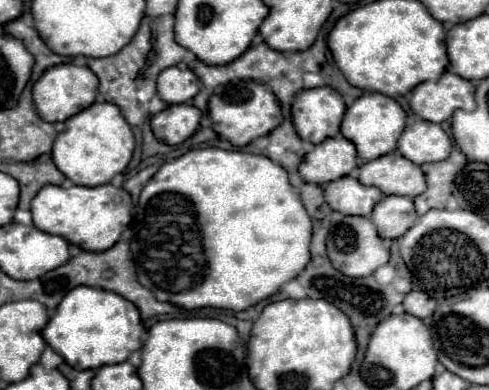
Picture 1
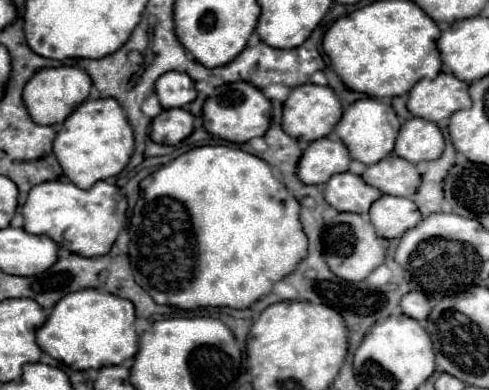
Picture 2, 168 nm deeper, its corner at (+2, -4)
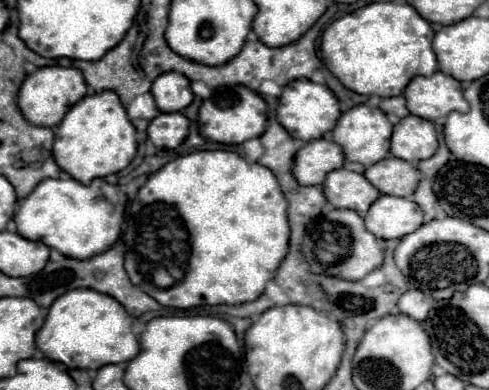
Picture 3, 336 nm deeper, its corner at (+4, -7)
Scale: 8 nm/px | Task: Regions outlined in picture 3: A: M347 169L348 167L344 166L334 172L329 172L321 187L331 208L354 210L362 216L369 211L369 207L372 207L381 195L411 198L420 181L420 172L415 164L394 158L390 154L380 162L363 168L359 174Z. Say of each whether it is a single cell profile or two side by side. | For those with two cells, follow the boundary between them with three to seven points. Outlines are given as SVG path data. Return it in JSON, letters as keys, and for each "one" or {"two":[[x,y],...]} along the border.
{"A":{"two":[[362,170],[364,177],[381,194]]}}

